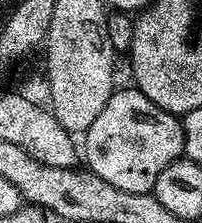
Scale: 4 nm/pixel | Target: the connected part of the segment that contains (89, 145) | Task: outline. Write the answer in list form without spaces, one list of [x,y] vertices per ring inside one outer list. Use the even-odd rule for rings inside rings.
[[[136,88],[129,89],[115,89],[100,116],[92,120],[92,128],[88,128],[84,135],[84,162],[86,158],[85,165],[92,173],[100,176],[100,180],[108,180],[108,184],[113,184],[115,188],[149,194],[160,172],[183,157],[184,132],[181,121],[175,115],[152,104],[152,100]]]

